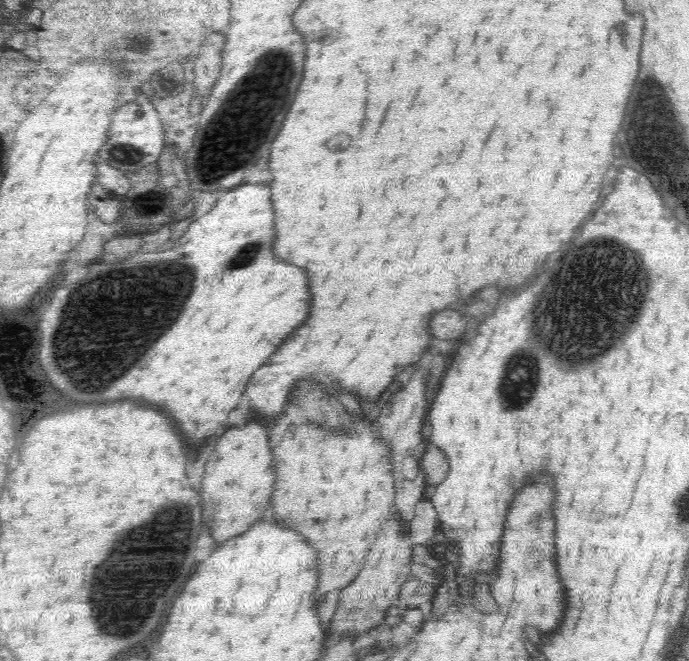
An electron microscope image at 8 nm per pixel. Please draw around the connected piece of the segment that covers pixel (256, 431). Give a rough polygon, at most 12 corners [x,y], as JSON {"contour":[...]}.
{"contour":[[269,423],[228,426],[201,480],[216,542],[264,516],[276,469]]}

